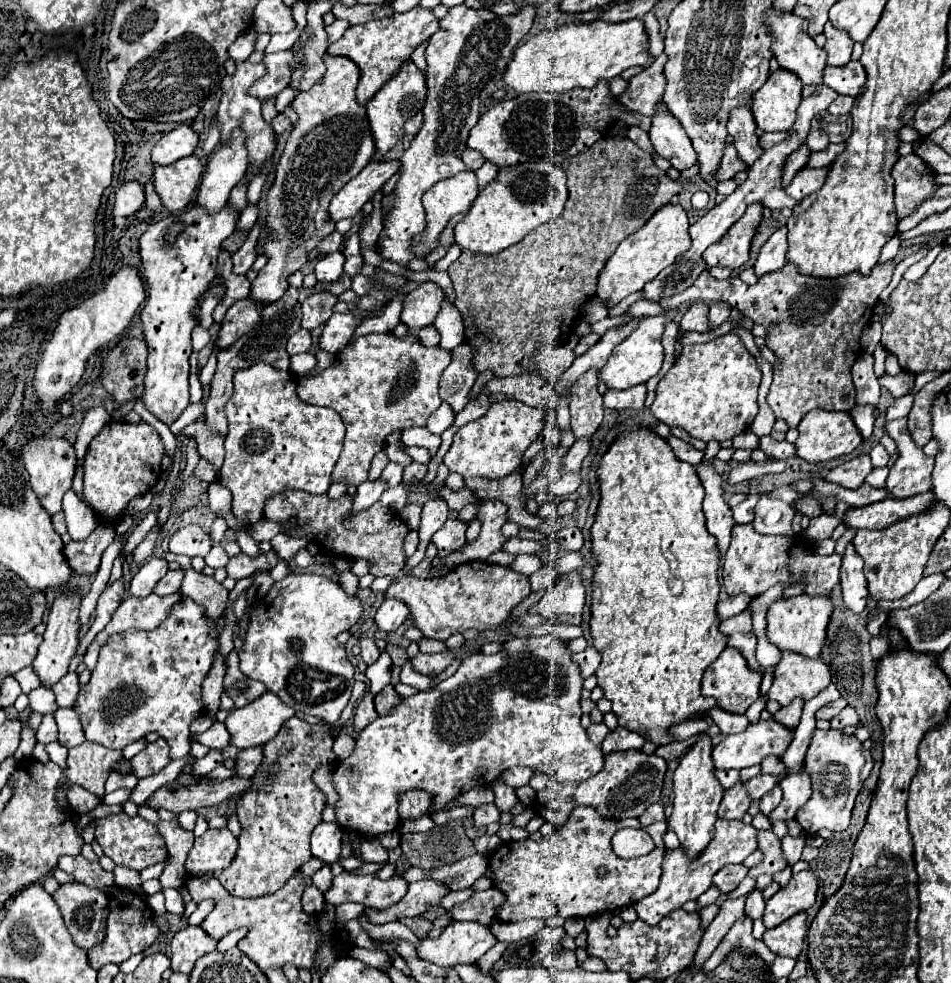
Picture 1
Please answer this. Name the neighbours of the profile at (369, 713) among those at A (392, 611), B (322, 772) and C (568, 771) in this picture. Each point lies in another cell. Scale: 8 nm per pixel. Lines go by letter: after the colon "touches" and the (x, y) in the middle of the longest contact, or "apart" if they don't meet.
A: apart
B: apart
C: touches (368, 724)

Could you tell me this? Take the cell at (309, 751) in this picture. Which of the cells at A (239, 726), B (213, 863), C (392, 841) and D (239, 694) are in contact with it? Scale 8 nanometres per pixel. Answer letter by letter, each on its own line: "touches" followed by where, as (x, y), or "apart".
A: touches (279, 729)
B: touches (232, 860)
C: apart
D: apart

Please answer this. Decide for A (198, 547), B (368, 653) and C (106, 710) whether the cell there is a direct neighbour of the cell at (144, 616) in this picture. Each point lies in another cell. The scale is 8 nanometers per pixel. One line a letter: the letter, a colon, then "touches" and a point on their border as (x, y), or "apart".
A: apart
B: apart
C: touches (134, 629)

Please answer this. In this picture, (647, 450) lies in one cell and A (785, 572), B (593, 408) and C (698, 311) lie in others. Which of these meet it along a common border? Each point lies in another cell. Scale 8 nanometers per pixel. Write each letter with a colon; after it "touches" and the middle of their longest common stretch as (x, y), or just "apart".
A: touches (730, 539)
B: apart
C: apart

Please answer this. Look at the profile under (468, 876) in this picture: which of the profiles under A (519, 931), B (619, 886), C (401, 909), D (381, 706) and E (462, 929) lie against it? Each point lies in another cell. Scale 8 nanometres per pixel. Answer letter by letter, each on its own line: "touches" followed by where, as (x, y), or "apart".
A: apart
B: touches (488, 866)
C: touches (433, 879)
D: apart
E: apart

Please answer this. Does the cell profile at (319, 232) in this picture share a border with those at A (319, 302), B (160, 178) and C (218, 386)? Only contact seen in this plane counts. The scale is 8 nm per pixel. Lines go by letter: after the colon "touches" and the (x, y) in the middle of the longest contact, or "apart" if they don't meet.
A: apart
B: apart
C: touches (279, 298)

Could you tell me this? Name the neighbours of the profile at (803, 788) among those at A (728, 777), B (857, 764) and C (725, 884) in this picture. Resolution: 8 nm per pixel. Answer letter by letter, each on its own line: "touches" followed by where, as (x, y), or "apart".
A: apart
B: touches (811, 789)
C: apart

